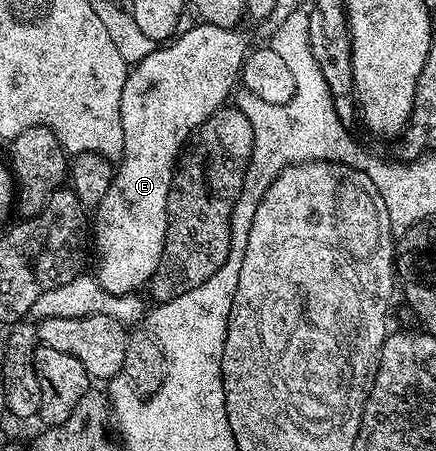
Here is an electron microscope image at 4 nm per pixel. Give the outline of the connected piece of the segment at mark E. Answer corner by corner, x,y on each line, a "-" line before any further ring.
199,22
173,41
159,46
148,57
133,64
127,74
124,93
120,97
120,121
124,125
124,149
114,172
112,185
104,193
104,201
92,211
92,243
98,246
96,278
108,293
132,295
149,284
160,265
166,240
166,210
168,193
174,180
174,169
182,148
201,123
212,113
227,106
230,94
240,83
242,64
246,61
248,46
241,30

